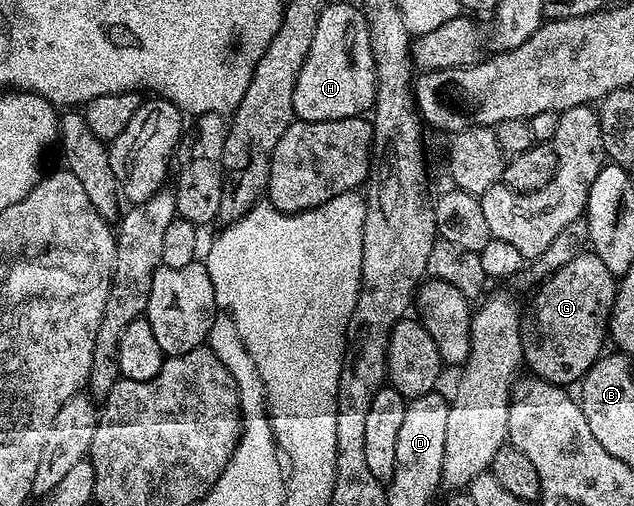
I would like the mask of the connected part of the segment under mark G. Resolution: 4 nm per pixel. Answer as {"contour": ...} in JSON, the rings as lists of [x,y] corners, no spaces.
{"contour":[[[581,252],[565,268],[553,272],[544,278],[541,285],[534,291],[535,299],[531,307],[526,307],[523,314],[523,361],[526,369],[534,377],[545,380],[554,386],[571,388],[571,385],[582,380],[598,358],[604,353],[603,341],[609,338],[609,323],[611,320],[611,309],[615,303],[615,291],[617,289],[616,275],[601,264],[601,260],[593,252]]]}

